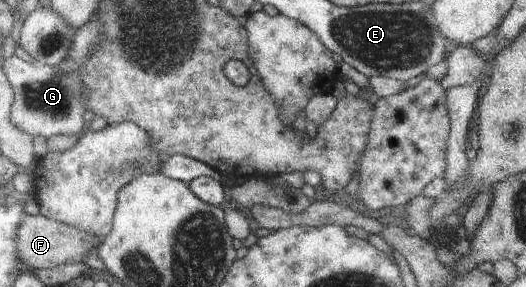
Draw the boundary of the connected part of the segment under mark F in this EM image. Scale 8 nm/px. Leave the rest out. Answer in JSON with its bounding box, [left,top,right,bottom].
[17,214,101,269]

